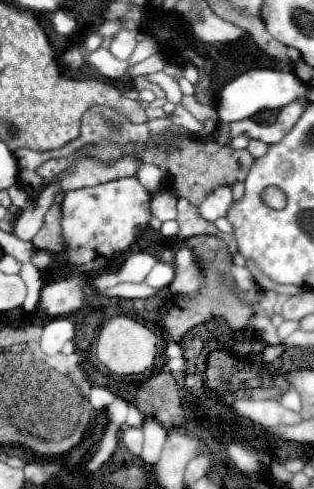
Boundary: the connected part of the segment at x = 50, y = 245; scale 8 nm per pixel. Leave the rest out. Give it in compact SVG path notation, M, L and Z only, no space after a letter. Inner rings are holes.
M51 206L49 212L47 212L47 216L45 216L43 228L41 228L39 234L31 240L37 250L49 250L49 252L53 252L53 254L63 252L65 240L63 240L61 220L63 220L61 208L59 208L59 206Z

